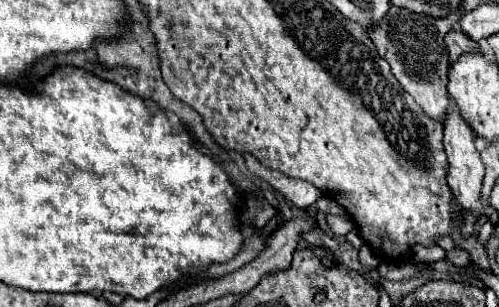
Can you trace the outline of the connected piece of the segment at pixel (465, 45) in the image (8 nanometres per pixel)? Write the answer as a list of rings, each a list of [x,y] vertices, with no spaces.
[[[454,29],[446,35],[444,43],[446,43],[448,51],[450,51],[450,59],[452,61],[456,61],[466,51],[480,51],[480,45],[476,41],[468,39],[462,31],[454,31]]]

